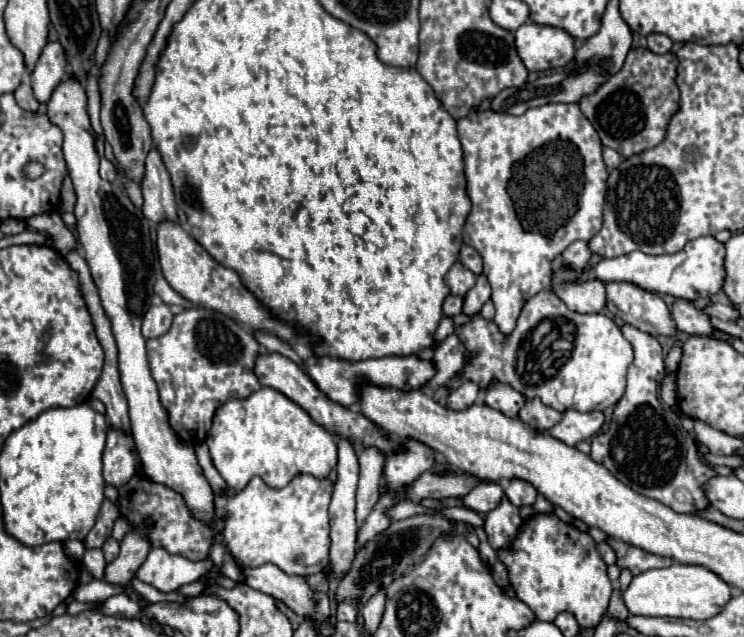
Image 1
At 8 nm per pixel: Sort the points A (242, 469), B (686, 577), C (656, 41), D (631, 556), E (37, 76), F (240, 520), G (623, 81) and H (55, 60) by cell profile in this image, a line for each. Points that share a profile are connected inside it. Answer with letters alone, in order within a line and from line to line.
A
B
C
D
E H
F
G

